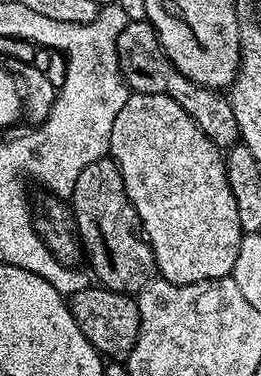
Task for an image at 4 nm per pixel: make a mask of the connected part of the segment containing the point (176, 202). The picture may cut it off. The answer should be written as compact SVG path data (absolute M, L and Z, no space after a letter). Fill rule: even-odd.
M130 91L127 102L123 102L123 110L119 110L119 115L115 117L115 123L111 126L108 155L117 163L117 169L121 171L125 193L135 206L137 216L141 220L141 231L153 251L160 279L172 284L198 284L204 280L226 279L232 273L237 244L243 235L236 210L235 196L228 184L228 170L225 168L226 157L223 155L222 149L218 148L215 142L211 142L211 138L207 138L203 134L203 130L199 130L199 126L187 114L187 110L183 110L183 106L179 106L179 102L175 102L175 98L171 98L168 94L143 94Z

